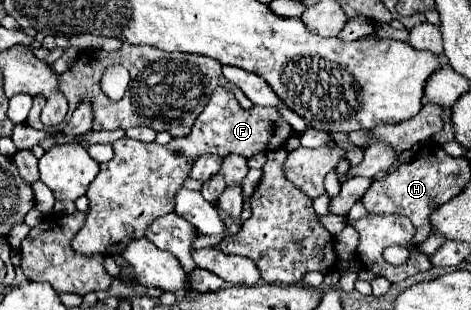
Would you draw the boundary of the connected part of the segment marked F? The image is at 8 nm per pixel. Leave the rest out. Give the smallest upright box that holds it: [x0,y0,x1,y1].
[72,87,294,255]

